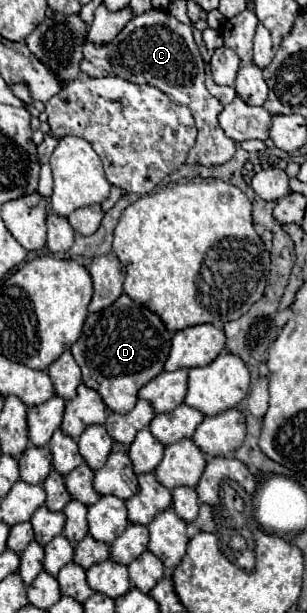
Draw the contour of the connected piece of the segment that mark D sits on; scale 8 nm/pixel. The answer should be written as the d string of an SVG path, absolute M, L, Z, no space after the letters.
M124 293L108 309L86 317L82 335L72 345L72 355L82 369L84 385L98 391L110 411L128 413L138 401L140 387L164 369L170 345L172 333L162 319Z

